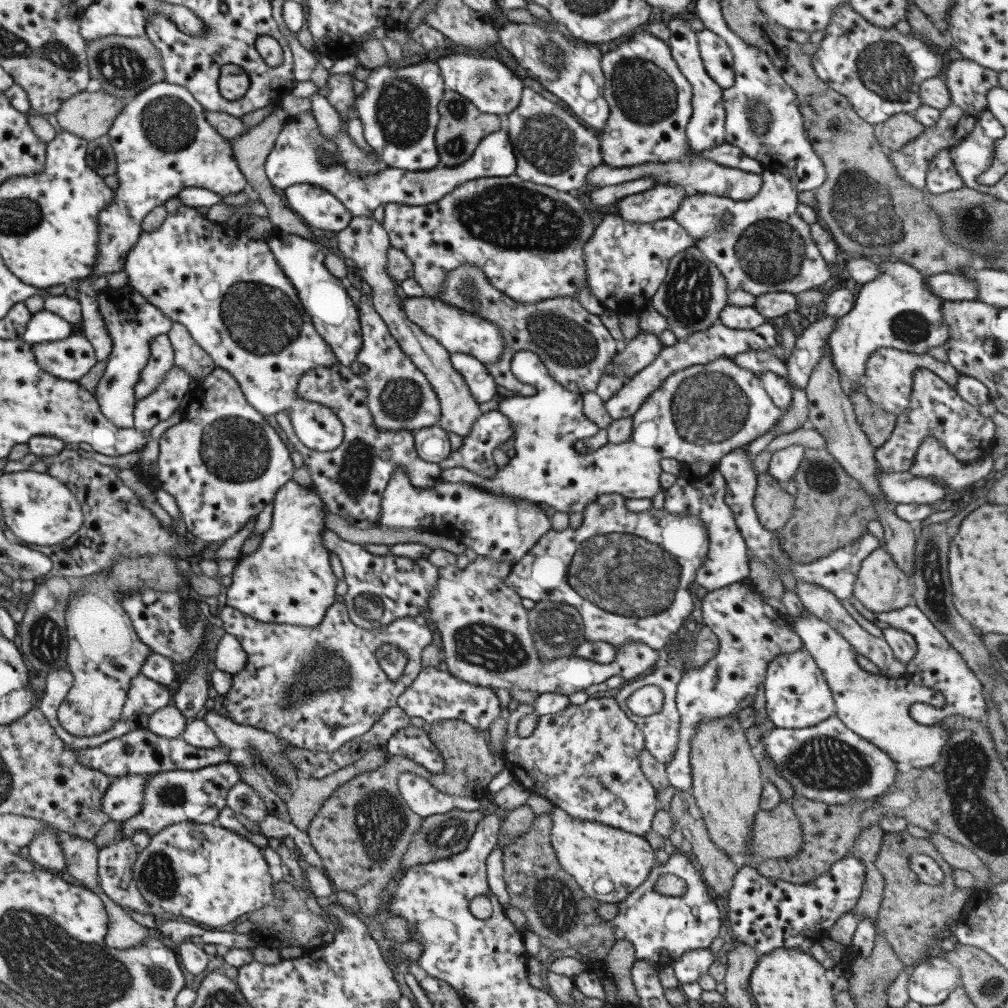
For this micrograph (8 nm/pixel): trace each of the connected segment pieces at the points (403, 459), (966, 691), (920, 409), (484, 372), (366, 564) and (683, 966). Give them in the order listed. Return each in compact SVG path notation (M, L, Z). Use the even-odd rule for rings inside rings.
M333 364L329 368L313 368L305 372L305 376L301 376L297 384L297 394L303 396L305 400L313 400L313 402L319 402L331 408L343 424L345 434L343 434L341 446L331 452L315 452L299 442L287 412L279 412L275 416L277 426L285 432L285 440L303 458L303 464L311 474L311 482L313 482L311 490L321 498L327 512L343 518L351 528L371 530L379 526L381 498L383 498L383 492L387 488L391 474L395 472L399 464L401 464L399 468L407 470L411 486L415 486L417 490L429 490L443 482L439 464L423 462L417 456L413 432L403 432L403 430L383 432L373 424L373 418L365 402L367 398L365 384L351 372L351 368L343 364Z
M751 442L747 444L741 444L739 448L727 452L717 464L719 464L719 472L725 476L725 482L727 482L727 488L725 488L725 504L731 508L733 516L735 516L735 524L745 540L745 546L747 546L747 558L749 562L751 560L757 560L757 562L763 562L769 570L769 574L773 574L775 580L781 580L779 574L781 572L791 572L793 580L795 582L803 582L803 584L809 584L809 586L817 586L817 588L823 588L823 592L831 594L835 600L843 602L851 602L853 610L857 614L861 614L865 620L869 620L871 624L875 624L877 628L885 630L885 628L897 628L897 630L903 630L907 632L909 636L913 636L913 642L915 642L915 654L913 658L905 664L907 670L905 670L905 676L909 676L915 684L921 684L921 686L927 686L927 688L933 688L937 692L941 692L945 696L945 704L943 706L931 706L931 704L925 704L925 702L913 702L907 712L909 712L909 718L915 720L917 724L921 726L933 726L933 724L939 724L939 722L945 722L949 720L949 716L961 716L961 718L969 718L969 720L981 720L985 716L985 696L983 696L983 686L981 682L977 680L977 676L967 670L965 662L961 660L961 656L947 644L945 636L941 636L933 626L931 622L917 610L915 604L911 606L905 606L901 610L893 610L893 612L885 612L885 614L875 614L875 612L869 612L865 610L853 596L853 584L857 580L857 572L861 568L861 562L873 552L879 548L877 540L867 532L865 536L861 536L861 540L853 542L853 544L847 544L845 548L839 548L831 554L827 554L825 558L817 560L817 562L811 562L811 564L799 564L799 562L793 562L787 554L787 550L781 548L781 538L777 532L771 532L767 528L761 526L759 518L757 518L757 512L753 508L753 500L755 500L755 490L757 490L757 472L753 468L753 460L749 458L749 448Z
M917 368L913 372L909 408L901 416L897 416L889 440L875 450L877 466L881 466L883 472L909 472L915 460L915 450L921 438L927 434L935 436L947 448L947 452L951 452L959 462L971 464L981 462L993 452L995 422L991 418L981 416L975 406L965 402L953 388L949 388L931 370Z
M461 352L451 354L449 360L451 360L451 366L461 374L461 380L465 382L467 390L471 392L473 400L477 400L477 404L493 400L493 396L497 394L497 386L489 370L479 360Z
M321 528L321 544L329 554L335 554L343 566L343 580L347 594L343 596L349 620L363 630L387 626L389 622L405 616L419 616L425 612L425 600L437 580L437 566L431 566L425 558L401 558L401 556L373 556L359 544L339 538L335 532Z
M695 950L695 952L687 952L685 956L681 956L671 968L673 974L677 976L677 982L683 984L691 984L691 982L699 982L699 978L703 974L709 972L709 966L713 964L713 954L711 950Z

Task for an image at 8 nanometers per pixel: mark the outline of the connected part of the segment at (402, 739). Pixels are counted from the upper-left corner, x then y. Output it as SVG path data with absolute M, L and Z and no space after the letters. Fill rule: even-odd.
M417 724L415 728L405 728L401 732L395 732L385 750L391 756L405 756L417 764L421 764L431 774L441 774L445 768L445 762L435 748L435 744L429 740L429 736L423 732L423 728Z

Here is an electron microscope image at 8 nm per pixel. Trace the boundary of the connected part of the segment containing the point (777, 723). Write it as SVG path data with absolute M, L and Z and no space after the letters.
M801 646L793 654L781 654L767 664L765 686L765 714L773 728L813 728L823 720L835 716L835 704L831 690L823 678L823 672L815 666L809 652Z

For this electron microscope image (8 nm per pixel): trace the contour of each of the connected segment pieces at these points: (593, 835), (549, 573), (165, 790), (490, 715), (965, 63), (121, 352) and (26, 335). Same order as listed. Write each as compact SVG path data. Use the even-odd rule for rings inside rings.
M561 808L551 810L551 848L555 850L557 862L565 874L569 874L587 898L595 898L599 902L617 904L625 900L639 884L645 882L651 868L655 866L655 856L643 836L635 836L631 832L623 832L619 828L611 828L607 824L575 820ZM605 878L613 884L613 890L607 894L597 894L593 884Z
M621 494L597 496L583 508L583 522L577 530L549 530L533 548L513 564L501 584L513 590L521 600L553 602L573 608L583 620L587 642L603 642L615 648L625 644L645 644L651 650L673 650L679 646L677 634L683 622L695 610L697 570L709 554L709 532L697 516L671 514L663 508L631 512Z
M221 762L213 766L205 766L201 770L169 770L169 772L157 772L147 776L143 786L143 804L137 816L121 822L121 830L115 840L133 838L137 834L157 834L165 826L177 824L177 822L199 822L199 824L211 824L219 816L219 812L227 806L227 792L231 786L239 782L239 772L233 764Z
M421 668L417 678L411 682L409 688L399 696L397 706L409 716L411 720L423 724L433 724L437 720L461 720L473 728L479 728L481 732L487 732L489 724L505 714L495 698L493 688L483 688L479 684L469 684L465 680L459 680L451 676L449 672L439 672L437 668Z
M955 60L947 66L943 82L949 90L951 104L941 112L935 126L925 128L925 132L911 144L907 144L901 152L887 154L889 160L893 162L893 168L897 170L897 176L917 190L925 190L925 176L929 172L929 164L933 164L933 158L941 150L957 148L975 130L977 118L981 116L981 112L987 112L987 92L999 86L999 72L991 68L983 68L981 64L971 60Z
M125 284L119 290L105 288L97 294L97 308L105 320L107 332L113 342L113 350L107 358L107 368L97 382L97 388L93 392L101 414L117 428L133 428L133 408L135 408L135 384L139 382L141 372L147 368L151 350L149 344L155 336L167 334L173 326L171 320L167 320L153 304L149 304L143 296L135 292L129 284Z
M41 308L35 312L21 336L27 344L45 344L45 342L55 342L55 340L65 340L73 334L73 324L63 320L61 316Z

